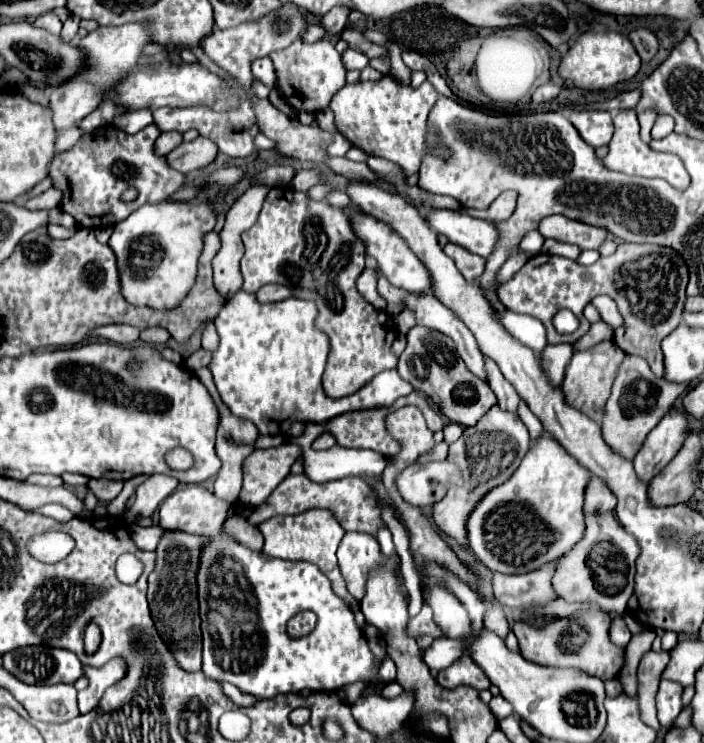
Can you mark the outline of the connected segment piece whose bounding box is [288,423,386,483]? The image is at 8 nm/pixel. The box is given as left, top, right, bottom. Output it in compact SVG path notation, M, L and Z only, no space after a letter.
M307 423L304 433L300 437L290 437L289 442L296 443L302 448L302 465L304 465L304 475L308 479L312 479L314 483L326 483L332 479L340 479L344 475L358 475L362 477L366 483L370 483L372 477L380 475L386 467L386 457L384 455L376 455L376 451L356 451L356 449L344 449L340 445L334 445L332 449L326 451L314 451L311 445L314 440L324 432L324 427L317 423Z

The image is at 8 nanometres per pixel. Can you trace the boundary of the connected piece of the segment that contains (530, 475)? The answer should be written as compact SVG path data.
M544 433L522 459L516 473L504 485L492 489L470 513L468 541L478 561L498 573L530 573L558 559L564 551L570 551L580 541L580 535L584 535L582 503L588 477L588 469L578 465L572 455L560 447L560 443Z

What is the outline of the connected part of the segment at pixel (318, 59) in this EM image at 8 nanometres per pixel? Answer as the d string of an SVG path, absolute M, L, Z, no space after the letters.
M302 37L286 49L274 51L272 55L276 67L276 89L284 95L288 105L298 111L320 111L330 105L332 95L346 85L346 69L342 65L340 53L334 49L334 43L328 39L320 39L316 43L302 43Z

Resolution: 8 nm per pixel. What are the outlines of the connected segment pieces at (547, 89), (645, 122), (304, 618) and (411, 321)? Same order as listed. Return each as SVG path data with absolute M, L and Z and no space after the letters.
M546 83L546 85L542 85L542 87L538 87L538 89L534 91L532 101L534 101L534 103L546 103L546 101L554 99L558 93L560 93L560 87L558 87L558 85Z
M644 111L644 113L638 115L638 121L640 121L640 127L642 127L642 131L640 131L642 141L644 141L644 143L650 143L650 141L652 141L650 129L652 129L652 125L654 125L654 121L656 121L656 113L654 113L654 111Z
M302 611L294 619L290 619L288 625L286 625L286 633L290 637L304 637L304 635L308 635L310 633L310 611Z
M404 309L402 313L398 313L398 315L394 317L394 323L396 323L398 331L400 331L402 335L406 335L406 333L416 325L416 315L414 315L414 311Z

